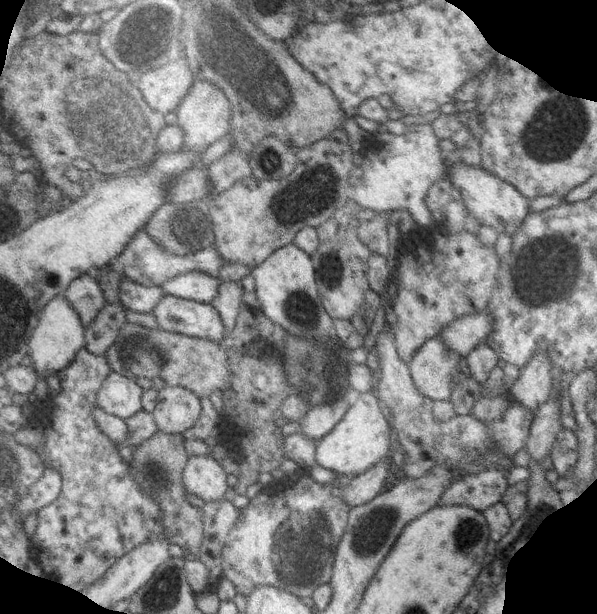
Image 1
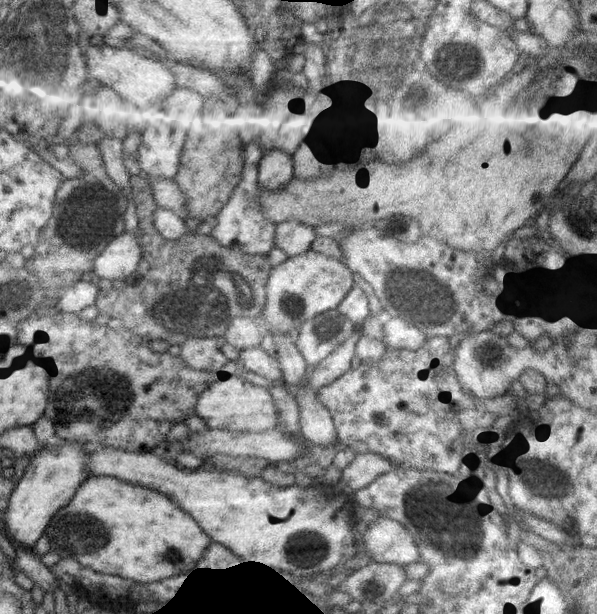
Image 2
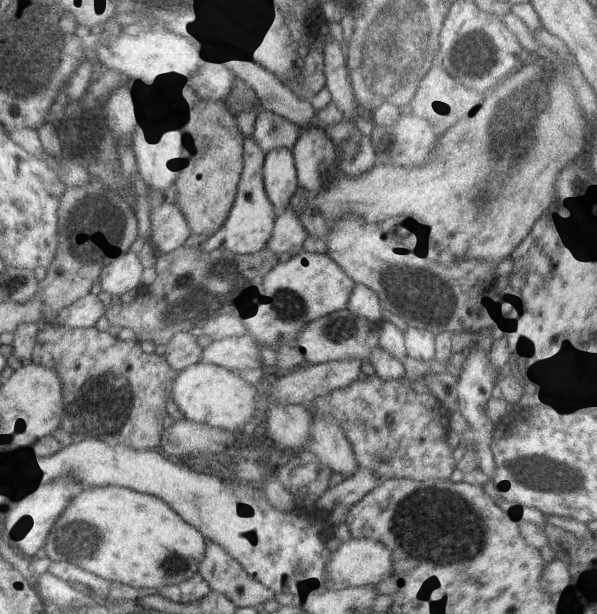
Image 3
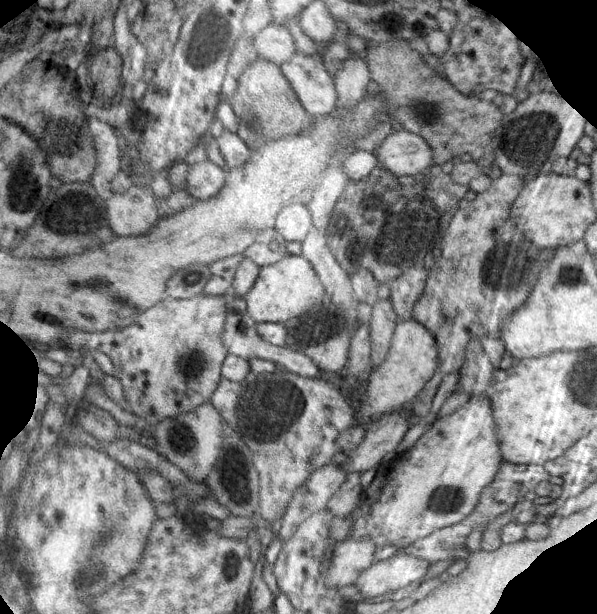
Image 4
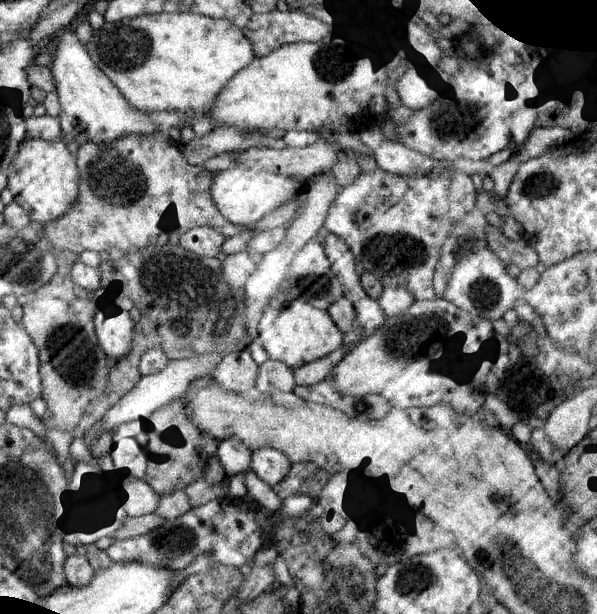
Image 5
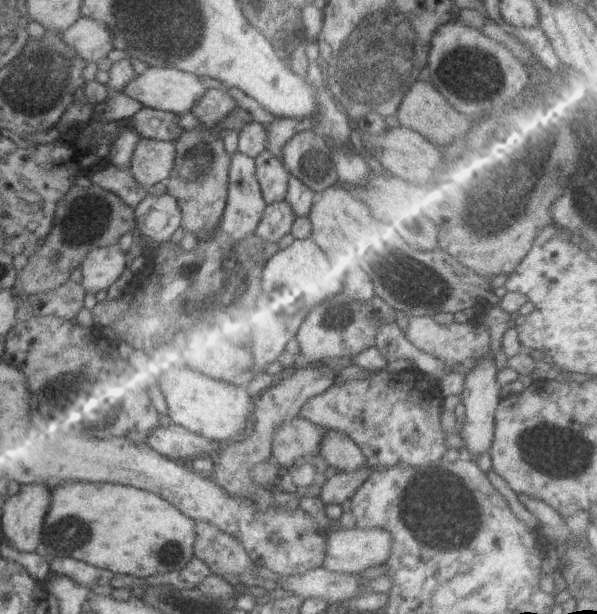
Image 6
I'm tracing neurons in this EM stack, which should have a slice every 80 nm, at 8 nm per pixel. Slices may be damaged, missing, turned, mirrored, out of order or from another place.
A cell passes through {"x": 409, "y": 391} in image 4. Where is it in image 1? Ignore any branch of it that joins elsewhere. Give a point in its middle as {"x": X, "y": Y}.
{"x": 362, "y": 439}

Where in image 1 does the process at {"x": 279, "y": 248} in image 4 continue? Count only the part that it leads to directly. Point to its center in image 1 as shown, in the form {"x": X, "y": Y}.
{"x": 229, "y": 300}

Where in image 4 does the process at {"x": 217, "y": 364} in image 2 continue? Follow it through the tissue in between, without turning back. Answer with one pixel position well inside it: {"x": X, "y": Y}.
{"x": 404, "y": 293}

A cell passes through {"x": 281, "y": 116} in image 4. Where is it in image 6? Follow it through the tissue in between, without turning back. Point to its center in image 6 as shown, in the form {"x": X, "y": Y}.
{"x": 199, "y": 183}

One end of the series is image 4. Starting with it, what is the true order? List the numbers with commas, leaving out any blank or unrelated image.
4, 5, 2, 3, 6, 1

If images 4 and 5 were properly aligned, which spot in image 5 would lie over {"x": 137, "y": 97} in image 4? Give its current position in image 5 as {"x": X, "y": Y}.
{"x": 262, "y": 565}

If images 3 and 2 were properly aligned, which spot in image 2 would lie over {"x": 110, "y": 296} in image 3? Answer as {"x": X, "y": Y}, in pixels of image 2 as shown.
{"x": 102, "y": 283}

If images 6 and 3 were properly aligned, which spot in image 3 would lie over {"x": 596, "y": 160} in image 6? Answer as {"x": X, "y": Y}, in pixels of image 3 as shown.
{"x": 585, "y": 132}

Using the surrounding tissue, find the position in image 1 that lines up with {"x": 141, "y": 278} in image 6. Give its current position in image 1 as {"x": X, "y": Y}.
{"x": 226, "y": 441}

